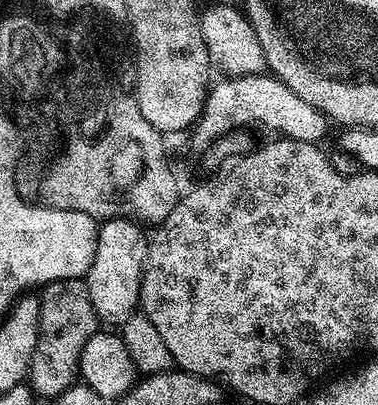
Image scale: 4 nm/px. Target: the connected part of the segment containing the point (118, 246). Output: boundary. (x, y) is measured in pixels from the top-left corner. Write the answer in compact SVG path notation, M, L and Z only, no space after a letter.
M105 220L97 232L94 261L86 276L87 291L101 322L122 325L137 312L144 264L148 258L147 234L133 220Z

